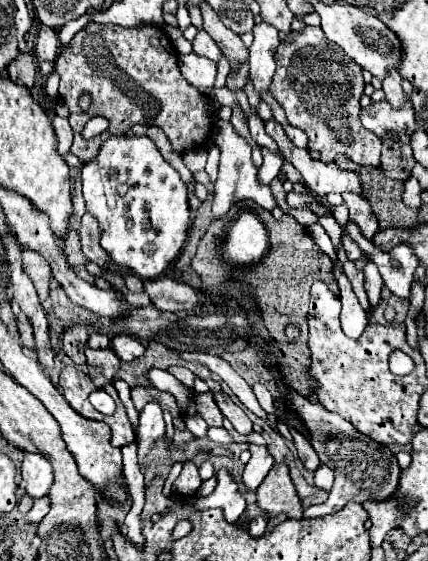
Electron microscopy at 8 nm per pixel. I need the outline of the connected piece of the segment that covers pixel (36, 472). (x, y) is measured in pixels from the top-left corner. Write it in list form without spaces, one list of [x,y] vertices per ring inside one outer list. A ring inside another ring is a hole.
[[[25,453],[25,459],[21,463],[21,477],[25,481],[25,491],[33,499],[37,499],[49,493],[53,481],[53,467],[47,457],[39,453]]]

